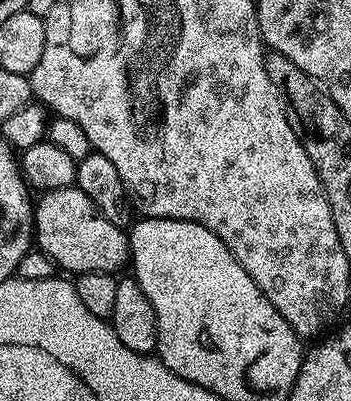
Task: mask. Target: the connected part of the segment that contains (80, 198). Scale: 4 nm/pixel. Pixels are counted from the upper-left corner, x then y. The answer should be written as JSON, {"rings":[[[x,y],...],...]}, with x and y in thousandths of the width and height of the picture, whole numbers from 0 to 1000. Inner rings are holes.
{"rings":[[[219,466],[199,471],[137,471],[123,491],[97,504],[97,608],[140,646],[157,651],[171,673],[194,671],[202,686],[231,681],[328,681],[365,658],[373,603],[365,584],[336,571],[299,536],[276,526],[265,496]]]}

